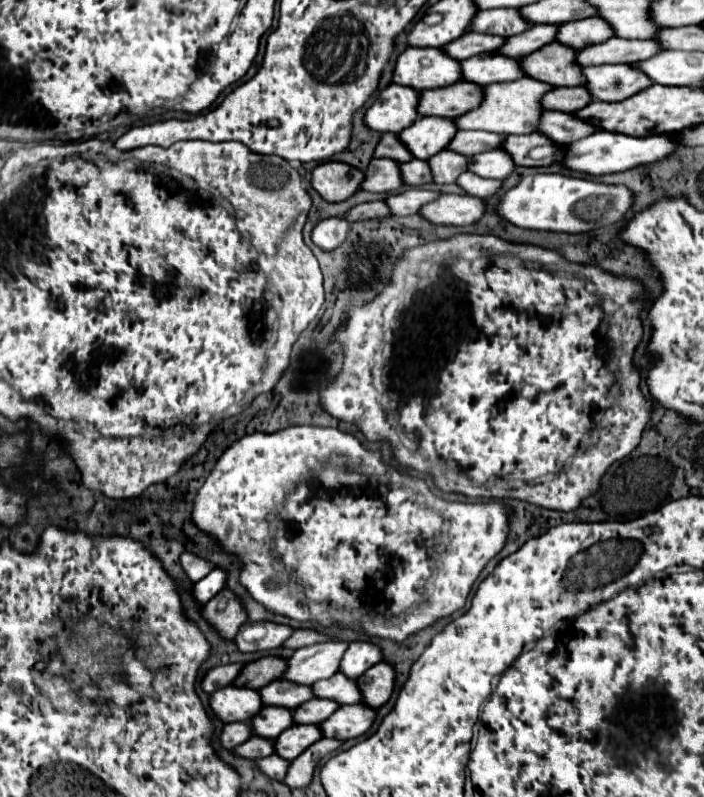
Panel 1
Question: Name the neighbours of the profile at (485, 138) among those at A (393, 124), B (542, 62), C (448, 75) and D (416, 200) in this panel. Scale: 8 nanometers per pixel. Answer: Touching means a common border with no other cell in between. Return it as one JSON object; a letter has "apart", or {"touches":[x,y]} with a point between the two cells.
{"A":"apart","B":"apart","C":"apart","D":"apart"}

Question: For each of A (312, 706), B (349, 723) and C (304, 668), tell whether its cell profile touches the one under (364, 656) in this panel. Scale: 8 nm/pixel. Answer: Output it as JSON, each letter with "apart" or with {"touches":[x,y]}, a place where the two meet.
{"A":"apart","B":"apart","C":{"touches":[343,657]}}

